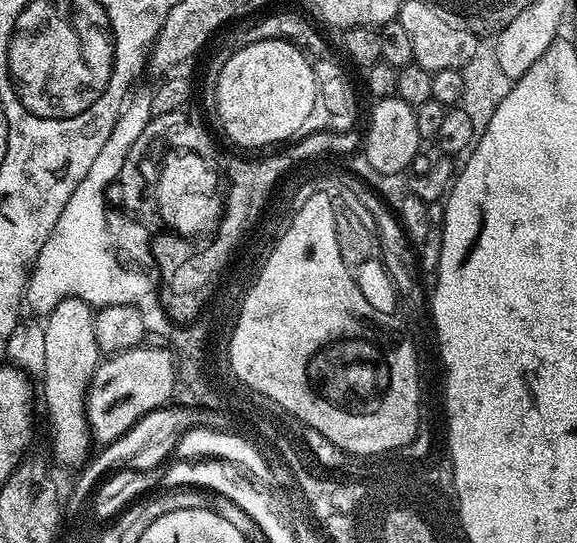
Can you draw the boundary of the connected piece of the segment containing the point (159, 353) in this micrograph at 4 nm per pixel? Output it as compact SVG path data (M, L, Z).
M146 344L134 348L111 353L99 364L86 391L86 419L90 426L90 436L99 446L111 445L119 441L144 415L154 409L161 409L167 404L166 400L174 397L175 358L169 348L153 349Z

